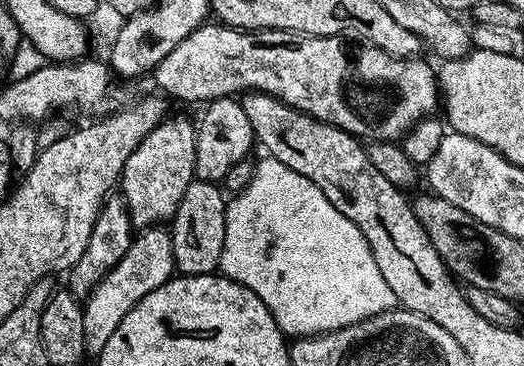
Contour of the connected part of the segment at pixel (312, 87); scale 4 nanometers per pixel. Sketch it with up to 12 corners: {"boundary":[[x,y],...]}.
{"boundary":[[204,23],[160,94],[248,91],[364,142],[441,101],[418,56],[292,29]]}

